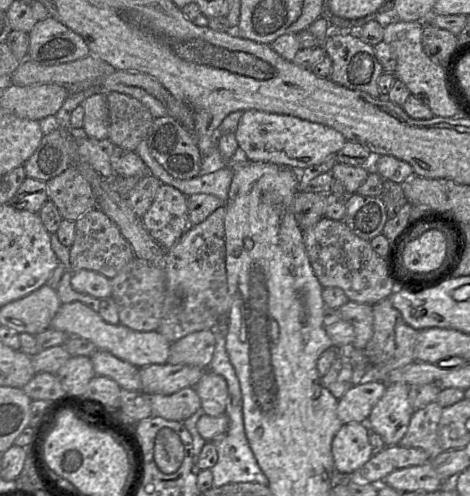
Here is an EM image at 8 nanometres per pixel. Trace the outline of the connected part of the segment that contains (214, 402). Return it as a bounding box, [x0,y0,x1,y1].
[194,370,228,417]

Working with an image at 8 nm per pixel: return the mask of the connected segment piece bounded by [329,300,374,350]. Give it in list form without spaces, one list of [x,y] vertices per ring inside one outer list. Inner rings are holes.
[[[349,300],[338,309],[329,311],[335,311],[336,315],[354,327],[355,339],[352,345],[357,349],[364,350],[373,336],[374,315],[372,306]]]

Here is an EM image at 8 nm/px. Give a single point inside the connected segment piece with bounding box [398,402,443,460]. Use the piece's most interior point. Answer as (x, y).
(422, 433)

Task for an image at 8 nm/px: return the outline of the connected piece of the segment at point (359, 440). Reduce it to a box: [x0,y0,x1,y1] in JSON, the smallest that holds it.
[331,423,372,476]

